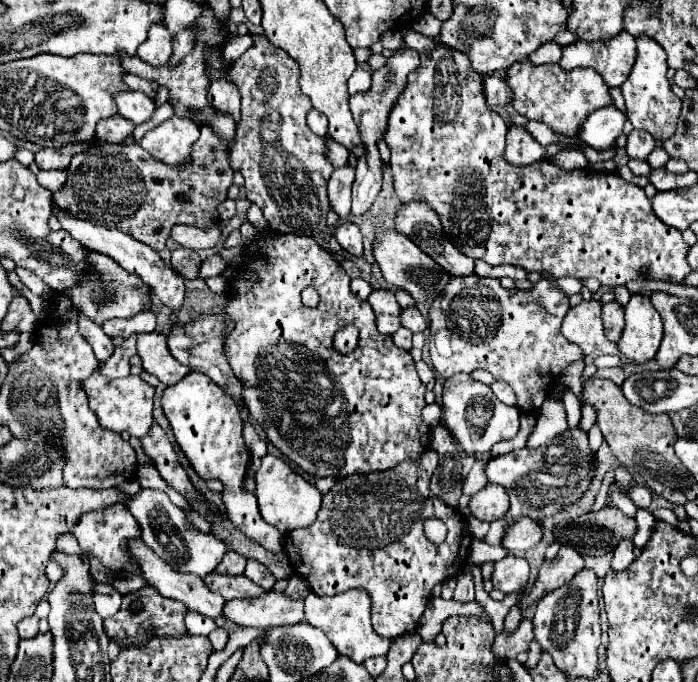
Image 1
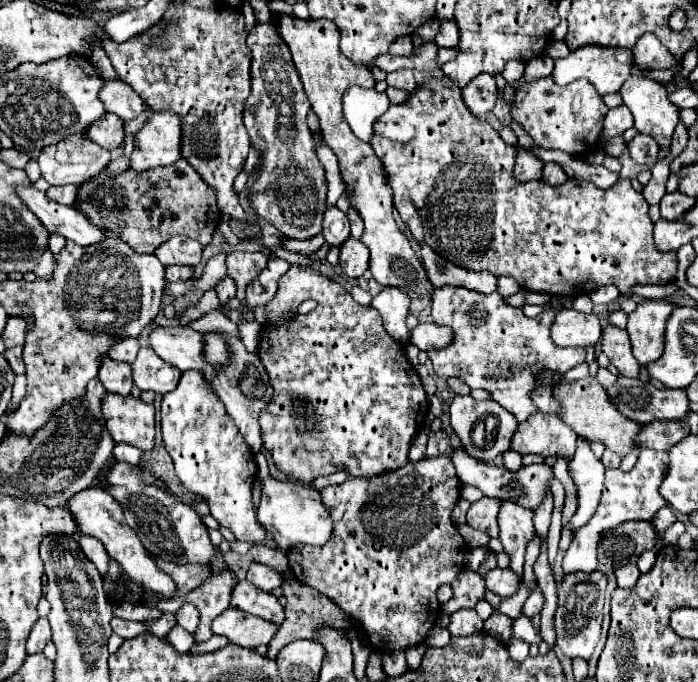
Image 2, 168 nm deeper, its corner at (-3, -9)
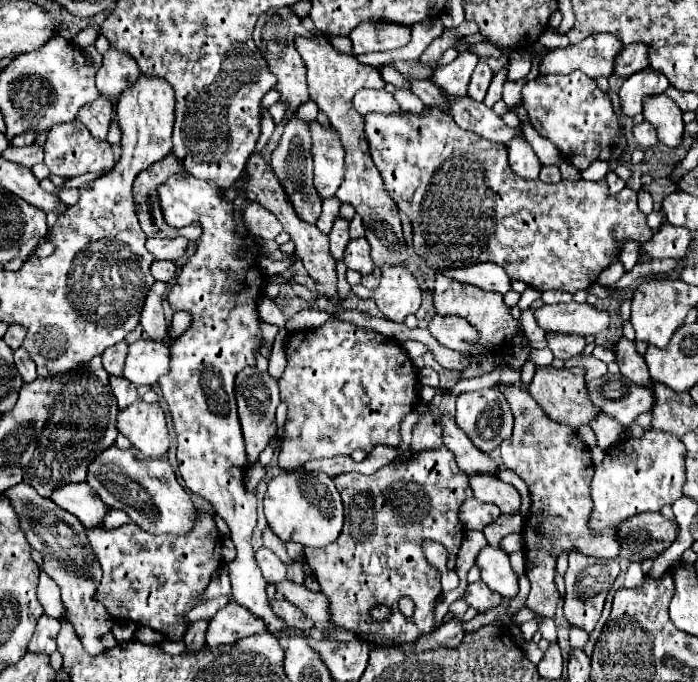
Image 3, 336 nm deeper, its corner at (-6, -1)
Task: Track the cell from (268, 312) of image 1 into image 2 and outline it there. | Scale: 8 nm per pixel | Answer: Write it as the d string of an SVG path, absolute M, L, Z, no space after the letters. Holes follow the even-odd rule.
M289 267L289 271L279 279L279 289L277 289L275 297L269 301L269 305L265 307L265 311L267 311L269 323L263 327L259 357L263 359L263 365L269 373L269 381L273 385L275 393L273 393L271 405L267 405L267 409L263 409L263 415L259 415L259 423L261 423L261 431L263 431L263 443L265 443L267 451L273 455L277 469L283 471L285 475L291 475L291 479L295 479L295 481L311 483L319 475L329 475L329 473L335 473L341 469L345 469L349 475L355 475L355 477L375 477L385 471L395 471L395 469L407 465L407 451L413 443L413 437L421 429L421 421L425 421L425 417L429 413L429 401L427 401L427 393L421 385L421 379L419 379L415 367L409 363L409 359L405 355L403 345L385 333L379 313L369 305L359 305L351 297L351 293L341 287L341 283L319 275L311 267ZM305 299L315 299L319 305L307 315L291 315Z

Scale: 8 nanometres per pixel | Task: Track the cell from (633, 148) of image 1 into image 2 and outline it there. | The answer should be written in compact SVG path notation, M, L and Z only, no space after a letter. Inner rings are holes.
M637 133L631 141L629 141L629 153L631 153L631 159L639 165L653 165L657 161L657 155L659 155L659 145L643 135L643 133Z

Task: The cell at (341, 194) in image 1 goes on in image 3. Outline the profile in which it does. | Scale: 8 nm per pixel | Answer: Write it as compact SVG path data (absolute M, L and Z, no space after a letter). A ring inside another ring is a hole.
M336 217L332 231L330 231L330 253L334 259L344 259L344 249L350 241L350 233L348 233L348 221L344 217Z

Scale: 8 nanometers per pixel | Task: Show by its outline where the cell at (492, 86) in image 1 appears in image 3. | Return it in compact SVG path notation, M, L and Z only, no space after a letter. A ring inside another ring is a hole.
M480 61L472 73L472 79L470 79L470 85L468 85L468 97L472 97L474 101L484 101L484 95L492 83L492 69L486 61Z

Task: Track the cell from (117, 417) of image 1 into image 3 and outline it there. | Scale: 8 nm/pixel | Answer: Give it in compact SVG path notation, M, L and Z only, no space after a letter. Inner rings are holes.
M136 401L118 413L118 431L148 459L158 459L168 451L170 439L164 411L158 403Z

